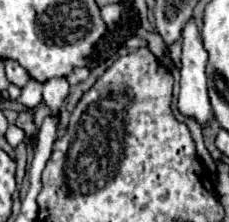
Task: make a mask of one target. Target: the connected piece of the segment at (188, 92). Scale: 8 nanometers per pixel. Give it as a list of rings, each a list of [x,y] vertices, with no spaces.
[[[188,18],[182,30],[182,68],[178,108],[184,116],[194,116],[202,126],[212,116],[206,84],[208,54],[202,46],[202,36],[194,18]]]

